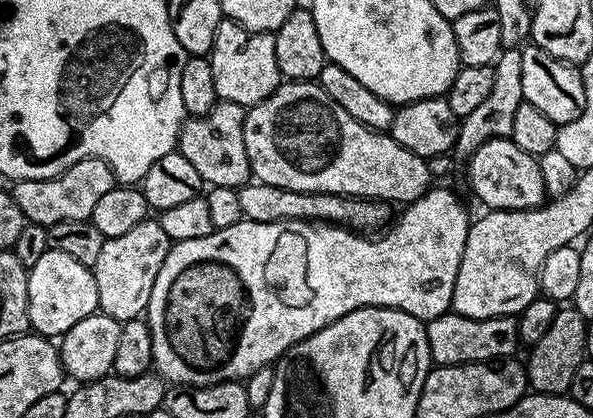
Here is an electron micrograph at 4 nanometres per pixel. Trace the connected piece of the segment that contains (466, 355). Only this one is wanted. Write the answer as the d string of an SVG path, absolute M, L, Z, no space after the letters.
M454 310L426 321L427 341L432 361L436 365L473 364L476 362L495 362L500 358L516 355L515 348L520 347L519 321L513 316L497 318L465 318L458 316Z

